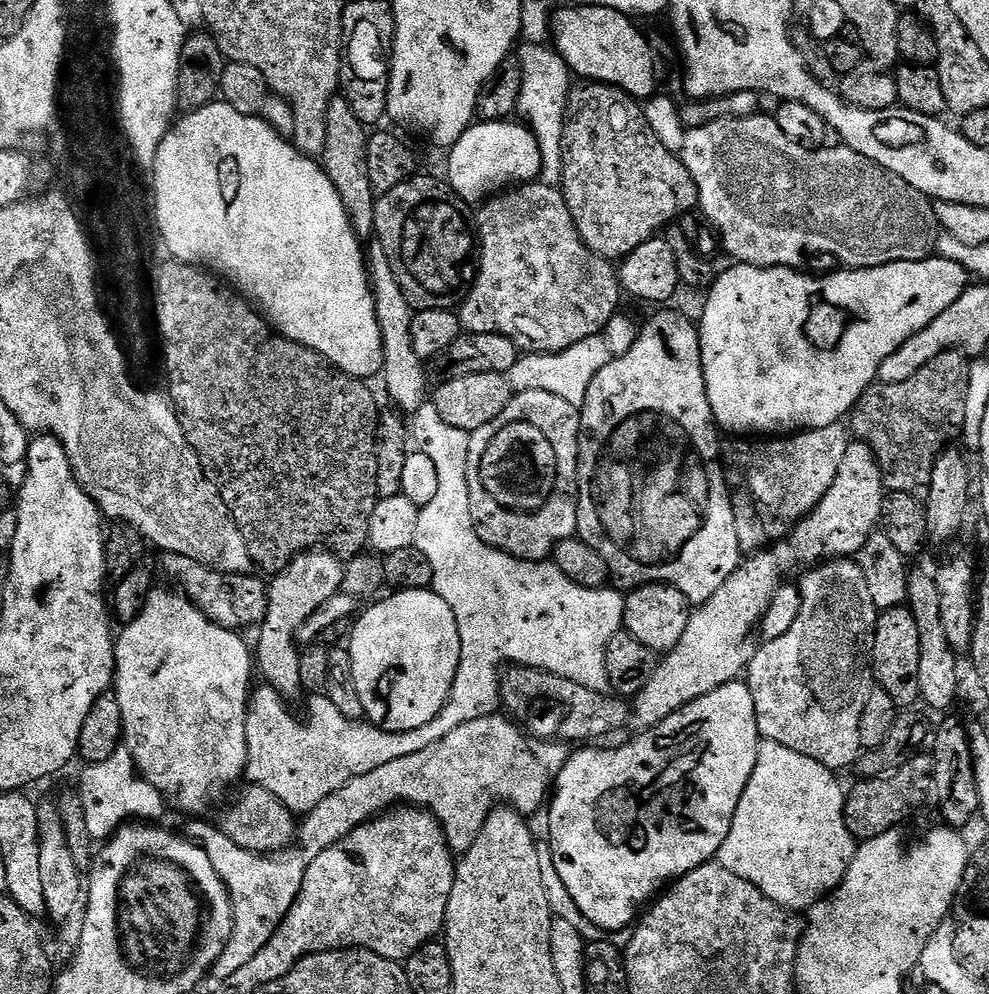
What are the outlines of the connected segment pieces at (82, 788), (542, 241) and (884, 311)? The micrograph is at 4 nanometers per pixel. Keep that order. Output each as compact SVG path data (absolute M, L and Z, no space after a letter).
M122 746L114 750L106 762L87 765L83 770L78 791L82 798L82 810L86 810L86 830L90 830L93 841L107 841L119 828L137 818L144 822L163 821L160 819L166 809L164 795L144 780L127 748Z
M529 182L493 195L481 208L484 209L474 216L478 233L476 282L458 308L461 329L502 334L528 354L561 352L586 338L601 335L606 322L621 311L620 278L613 261L603 260L580 240L563 191L551 184Z
M932 254L926 260L918 262L894 262L877 268L849 268L828 275L812 275L794 268L759 268L753 264L733 263L724 273L717 275L707 289L708 301L704 304L704 313L698 319L700 334L700 353L702 370L706 382L706 394L710 402L712 418L721 429L728 432L761 432L761 437L772 438L777 434L795 434L801 430L825 428L841 423L855 408L860 396L871 384L877 383L880 364L894 354L914 334L918 334L930 322L934 322L937 311L948 308L969 287L970 274L958 262L950 262L943 256Z

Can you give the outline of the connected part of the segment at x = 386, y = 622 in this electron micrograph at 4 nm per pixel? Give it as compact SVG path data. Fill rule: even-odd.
M431 587L396 590L391 594L393 596L385 600L377 599L373 608L364 608L359 613L346 647L354 666L354 686L358 686L358 698L362 698L367 723L383 728L385 732L409 732L418 730L418 726L426 726L426 722L442 710L450 686L454 686L454 674L458 674L462 638L458 638L454 610L450 610Z

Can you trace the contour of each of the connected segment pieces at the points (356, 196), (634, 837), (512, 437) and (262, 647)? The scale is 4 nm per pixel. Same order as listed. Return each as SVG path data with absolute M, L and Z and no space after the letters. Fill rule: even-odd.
M343 96L332 99L326 112L326 146L320 155L321 165L333 182L351 218L352 229L361 241L369 241L375 233L374 210L376 193L370 186L369 170L366 163L369 133L350 104Z
M744 682L718 686L718 690L690 702L684 708L679 708L677 712L670 714L670 718L666 718L666 722L645 731L643 736L644 740L628 740L621 748L584 746L581 747L584 748L581 752L573 751L560 772L555 773L554 791L546 808L546 813L548 812L546 840L553 848L555 869L558 870L559 877L562 878L563 885L570 892L570 897L578 906L578 910L604 934L623 933L665 885L679 880L686 873L701 868L703 864L715 861L719 857L722 842L726 842L726 834L730 834L730 826L734 822L734 810L738 810L738 802L746 790L746 782L750 782L750 774L754 774L762 739L754 714L754 698L750 694L747 683Z
M507 424L490 442L480 463L482 482L503 508L511 512L537 512L550 498L556 485L556 455L554 446L538 430L529 424Z
M309 550L303 551L300 555L296 556L293 560L285 566L282 571L275 573L271 577L270 583L268 584L268 609L266 610L266 618L264 623L259 625L258 633L260 632L260 637L257 638L256 644L254 640L254 664L258 669L259 675L260 672L264 675L263 679L269 684L272 688L279 690L281 696L285 698L291 698L291 696L301 695L302 692L302 674L298 674L298 662L300 661L301 649L298 647L297 636L299 634L299 628L307 622L307 619L313 614L314 611L318 610L318 606L322 602L329 601L330 598L339 594L344 587L344 564L342 563L340 557L336 555L331 550Z

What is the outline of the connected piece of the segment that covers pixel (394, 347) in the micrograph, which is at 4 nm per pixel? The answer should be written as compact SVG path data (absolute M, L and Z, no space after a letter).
M372 242L366 248L366 263L368 266L368 279L372 281L372 297L376 303L378 326L382 330L384 343L384 366L382 381L388 396L393 400L395 407L404 414L414 414L426 402L430 392L430 381L426 371L425 361L414 354L414 346L410 342L410 326L414 309L402 294L402 286L398 286L398 278L394 278L390 258L386 258L386 250L382 250L379 242Z

